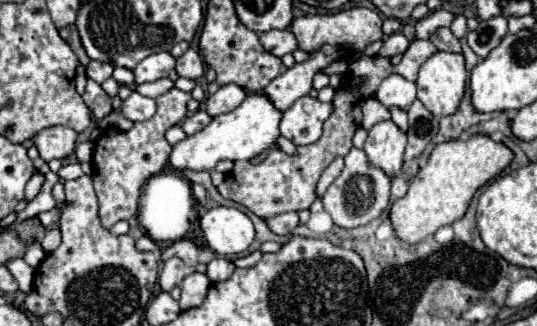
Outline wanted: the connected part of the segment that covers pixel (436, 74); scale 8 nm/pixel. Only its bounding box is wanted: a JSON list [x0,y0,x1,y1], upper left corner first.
[418,51,466,117]

